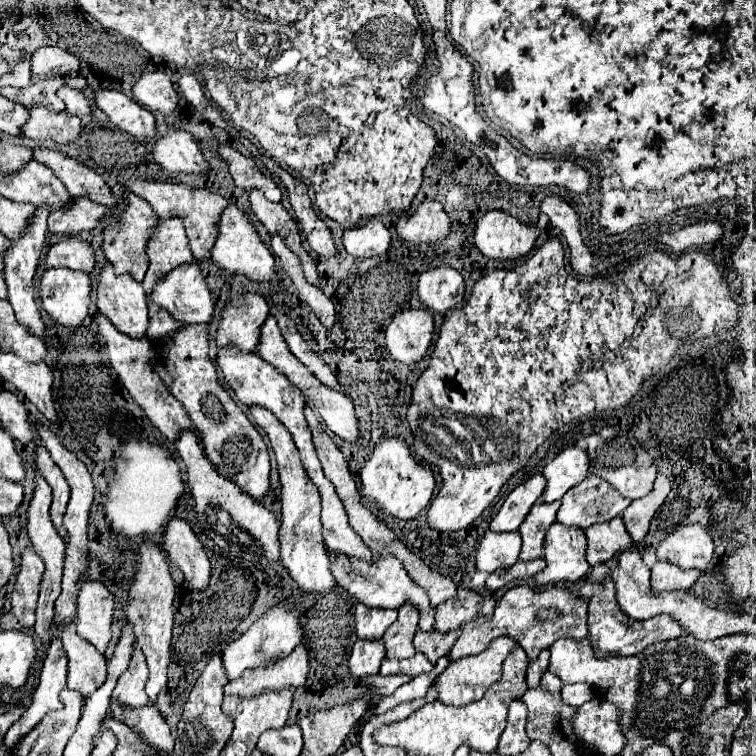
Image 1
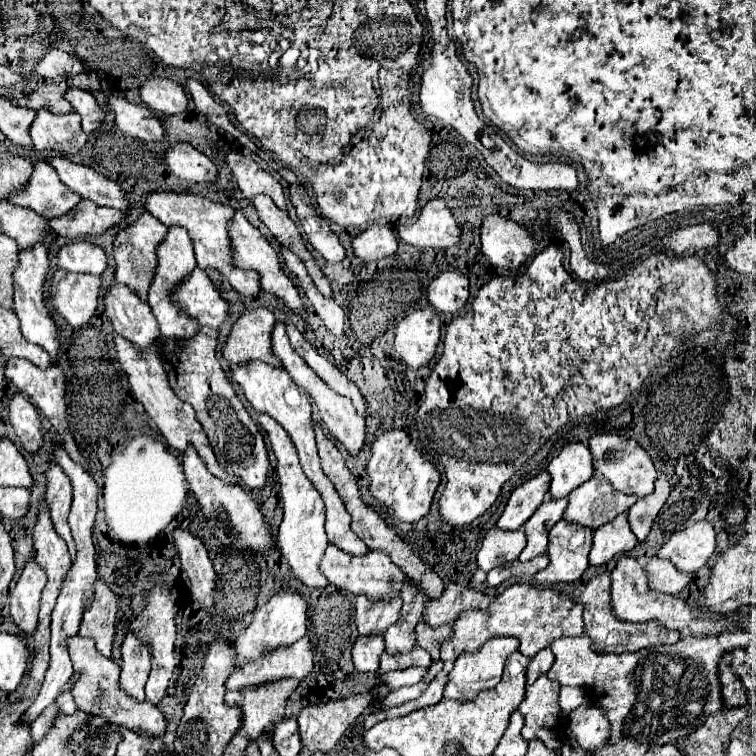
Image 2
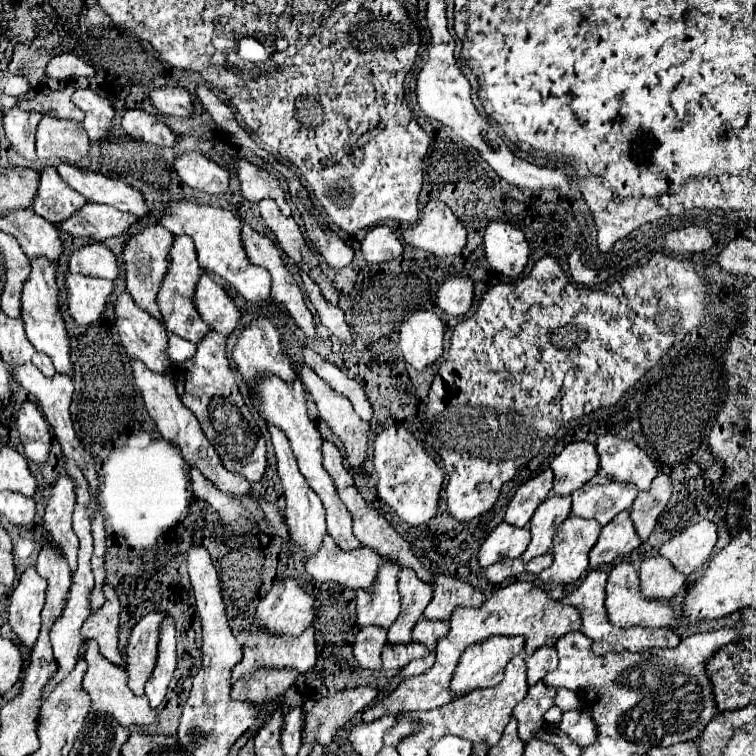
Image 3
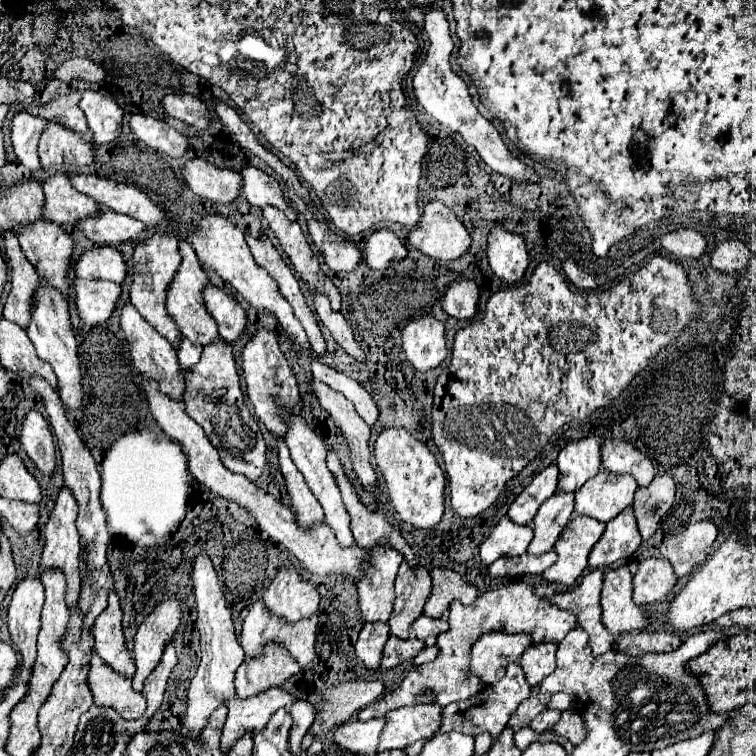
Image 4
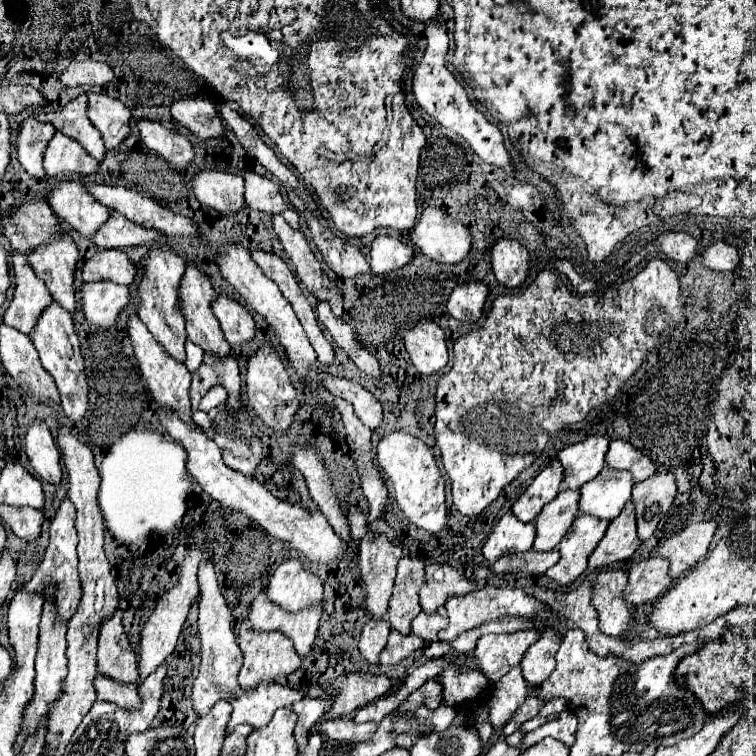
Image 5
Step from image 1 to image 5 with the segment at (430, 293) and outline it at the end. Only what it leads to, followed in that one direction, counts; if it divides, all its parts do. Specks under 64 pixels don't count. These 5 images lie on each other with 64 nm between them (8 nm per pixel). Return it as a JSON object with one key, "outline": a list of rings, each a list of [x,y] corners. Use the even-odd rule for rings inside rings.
{"outline":[[[470,282],[470,284],[456,286],[448,300],[448,314],[454,320],[478,322],[478,318],[482,316],[488,292],[490,290],[484,282]]]}

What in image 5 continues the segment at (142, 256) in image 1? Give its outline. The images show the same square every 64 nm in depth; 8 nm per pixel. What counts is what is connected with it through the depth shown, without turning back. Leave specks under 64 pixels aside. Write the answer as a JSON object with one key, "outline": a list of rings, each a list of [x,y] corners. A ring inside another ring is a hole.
{"outline":[[[150,248],[148,258],[140,264],[144,270],[144,280],[140,282],[138,294],[140,294],[140,310],[138,316],[146,324],[146,328],[152,332],[156,342],[164,348],[166,354],[170,354],[176,362],[186,360],[184,344],[186,344],[186,328],[184,328],[184,316],[180,312],[178,304],[178,288],[180,280],[184,276],[184,260],[176,254],[174,248]]]}

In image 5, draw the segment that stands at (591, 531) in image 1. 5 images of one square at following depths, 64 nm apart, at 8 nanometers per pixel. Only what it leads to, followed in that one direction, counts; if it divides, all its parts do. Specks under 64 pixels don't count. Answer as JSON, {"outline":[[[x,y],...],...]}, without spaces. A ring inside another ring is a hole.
{"outline":[[[628,500],[620,516],[610,522],[610,528],[606,530],[598,548],[592,552],[590,570],[600,570],[604,566],[612,566],[614,562],[624,562],[636,552],[638,546],[640,538],[636,532],[634,504]]]}

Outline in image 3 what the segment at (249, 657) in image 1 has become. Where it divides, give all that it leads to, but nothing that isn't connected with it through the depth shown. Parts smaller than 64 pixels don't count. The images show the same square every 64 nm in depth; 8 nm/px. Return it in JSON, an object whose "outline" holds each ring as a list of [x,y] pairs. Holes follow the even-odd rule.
{"outline":[[[294,578],[278,580],[268,590],[268,594],[260,598],[260,604],[256,608],[256,618],[260,620],[260,624],[264,624],[274,634],[298,636],[314,620],[314,596],[308,594]]]}

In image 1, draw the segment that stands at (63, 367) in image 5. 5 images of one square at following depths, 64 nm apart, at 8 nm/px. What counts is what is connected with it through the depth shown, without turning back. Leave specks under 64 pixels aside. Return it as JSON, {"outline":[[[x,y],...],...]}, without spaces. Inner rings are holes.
{"outline":[[[36,208],[36,216],[32,218],[32,224],[28,226],[28,232],[20,240],[12,240],[12,248],[8,250],[8,256],[4,258],[6,264],[6,284],[8,284],[8,300],[16,312],[16,320],[32,332],[32,336],[46,340],[46,322],[42,320],[40,306],[36,302],[36,290],[34,290],[34,276],[42,258],[42,248],[46,244],[46,218],[48,210],[46,208]]]}

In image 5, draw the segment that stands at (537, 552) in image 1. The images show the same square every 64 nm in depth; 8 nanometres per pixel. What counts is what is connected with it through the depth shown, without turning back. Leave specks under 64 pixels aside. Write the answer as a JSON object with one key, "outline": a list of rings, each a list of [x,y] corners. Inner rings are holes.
{"outline":[[[562,490],[536,518],[534,550],[554,550],[566,536],[578,514],[578,490]]]}

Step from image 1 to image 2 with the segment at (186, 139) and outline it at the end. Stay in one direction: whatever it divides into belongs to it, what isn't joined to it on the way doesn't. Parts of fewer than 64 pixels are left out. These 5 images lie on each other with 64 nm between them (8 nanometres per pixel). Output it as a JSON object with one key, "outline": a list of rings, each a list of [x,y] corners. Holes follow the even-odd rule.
{"outline":[[[178,144],[166,150],[166,164],[172,174],[180,180],[196,182],[196,184],[212,184],[218,180],[216,164],[198,152],[192,144]]]}

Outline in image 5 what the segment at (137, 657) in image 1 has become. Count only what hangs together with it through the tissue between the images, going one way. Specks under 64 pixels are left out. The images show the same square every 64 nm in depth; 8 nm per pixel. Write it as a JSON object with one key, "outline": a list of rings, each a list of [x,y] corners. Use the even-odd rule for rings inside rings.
{"outline":[[[190,548],[186,558],[184,558],[184,564],[182,564],[182,574],[180,574],[180,580],[178,584],[166,592],[156,610],[152,612],[152,616],[148,618],[148,622],[144,624],[142,628],[142,640],[140,640],[140,680],[146,678],[156,666],[160,666],[176,648],[176,642],[178,642],[178,636],[182,632],[182,626],[188,618],[188,612],[190,612],[190,606],[196,602],[198,594],[200,594],[200,586],[198,586],[198,566],[200,562],[210,562],[212,560],[212,552],[206,548]]]}

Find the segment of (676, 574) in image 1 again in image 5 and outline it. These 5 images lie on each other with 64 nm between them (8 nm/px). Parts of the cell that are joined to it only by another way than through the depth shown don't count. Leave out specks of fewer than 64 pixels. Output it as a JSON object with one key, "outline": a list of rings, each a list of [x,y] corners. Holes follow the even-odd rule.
{"outline":[[[654,556],[628,568],[628,584],[622,596],[632,606],[650,604],[668,592],[670,586],[672,578],[668,576],[668,560]]]}

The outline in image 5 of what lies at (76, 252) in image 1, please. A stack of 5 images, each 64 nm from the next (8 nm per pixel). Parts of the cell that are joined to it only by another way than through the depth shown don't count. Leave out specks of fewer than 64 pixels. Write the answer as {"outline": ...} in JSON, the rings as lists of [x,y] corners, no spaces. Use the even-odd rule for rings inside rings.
{"outline":[[[104,250],[84,262],[84,282],[114,282],[130,286],[136,278],[136,264],[122,250]]]}

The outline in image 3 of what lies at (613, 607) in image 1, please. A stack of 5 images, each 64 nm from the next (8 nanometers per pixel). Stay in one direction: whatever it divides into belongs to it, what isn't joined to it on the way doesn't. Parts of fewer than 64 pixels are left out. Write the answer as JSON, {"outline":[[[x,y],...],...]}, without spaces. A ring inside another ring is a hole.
{"outline":[[[592,570],[584,582],[570,594],[566,594],[560,602],[574,606],[580,612],[582,618],[582,632],[592,640],[592,650],[598,656],[604,656],[608,652],[642,652],[648,648],[676,648],[680,642],[680,636],[674,634],[672,630],[666,628],[616,628],[612,624],[608,624],[606,612],[604,612],[604,584],[608,580],[608,574],[602,570]]]}

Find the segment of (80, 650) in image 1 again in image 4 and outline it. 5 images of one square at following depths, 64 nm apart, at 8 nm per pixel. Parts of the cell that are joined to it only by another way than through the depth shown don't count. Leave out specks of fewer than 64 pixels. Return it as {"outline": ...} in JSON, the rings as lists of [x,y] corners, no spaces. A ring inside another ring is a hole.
{"outline":[[[98,656],[92,658],[88,684],[96,706],[116,708],[116,712],[120,712],[126,720],[134,720],[144,714],[146,700],[132,688],[132,680],[112,672],[112,668],[108,668]]]}

